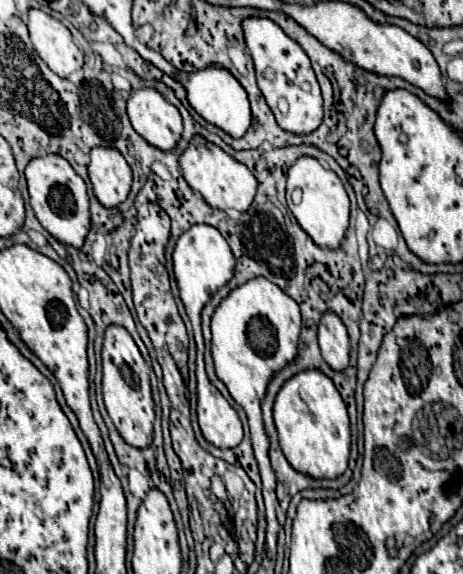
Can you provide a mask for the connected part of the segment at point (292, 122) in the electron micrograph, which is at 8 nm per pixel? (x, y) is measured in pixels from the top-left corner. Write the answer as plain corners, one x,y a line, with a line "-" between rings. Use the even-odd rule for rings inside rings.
245,17
241,27
255,63
259,89
275,113
279,127
299,135
317,129
323,119
323,99
317,77
311,69
311,61
307,53
303,53
303,47
287,37
287,33
283,33
283,29
267,17

